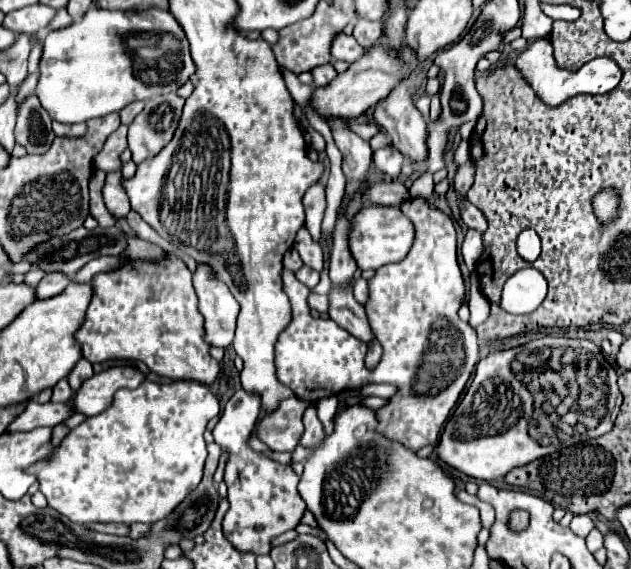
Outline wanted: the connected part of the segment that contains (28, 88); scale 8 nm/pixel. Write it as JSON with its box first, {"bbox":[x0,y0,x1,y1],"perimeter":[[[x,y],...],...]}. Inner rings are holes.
{"bbox":[16,73,38,105],"perimeter":[[[34,73],[26,77],[16,98],[18,105],[35,92],[35,88],[38,83],[38,77],[38,73]]]}

